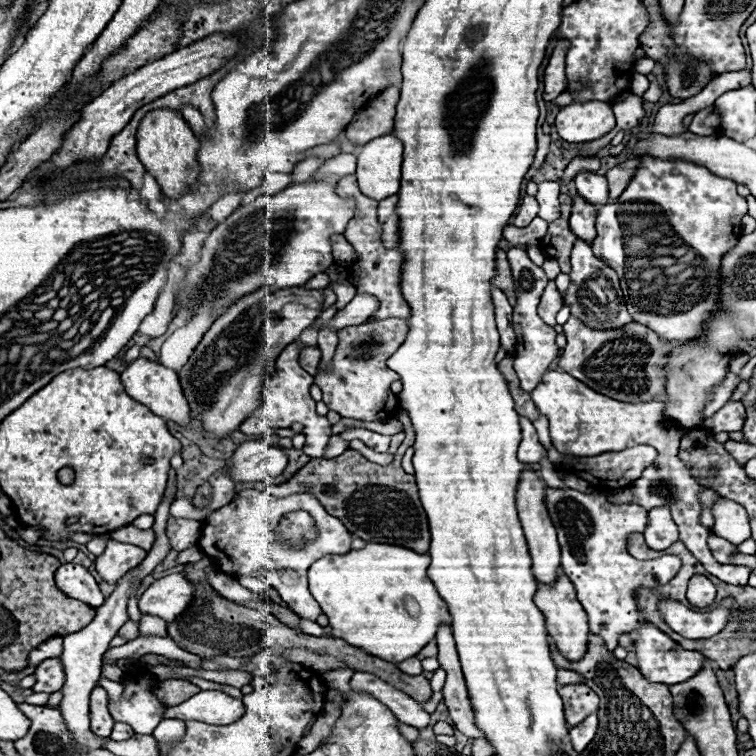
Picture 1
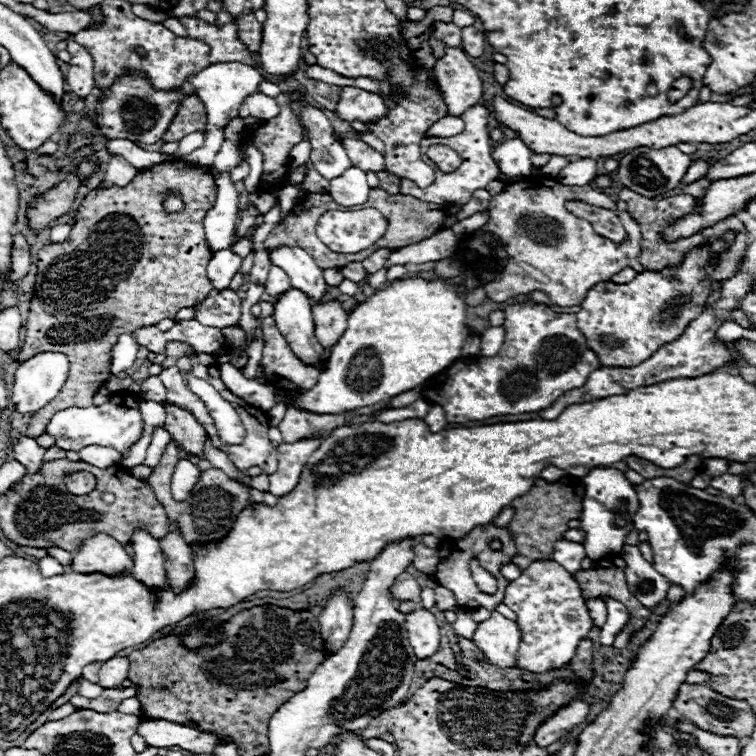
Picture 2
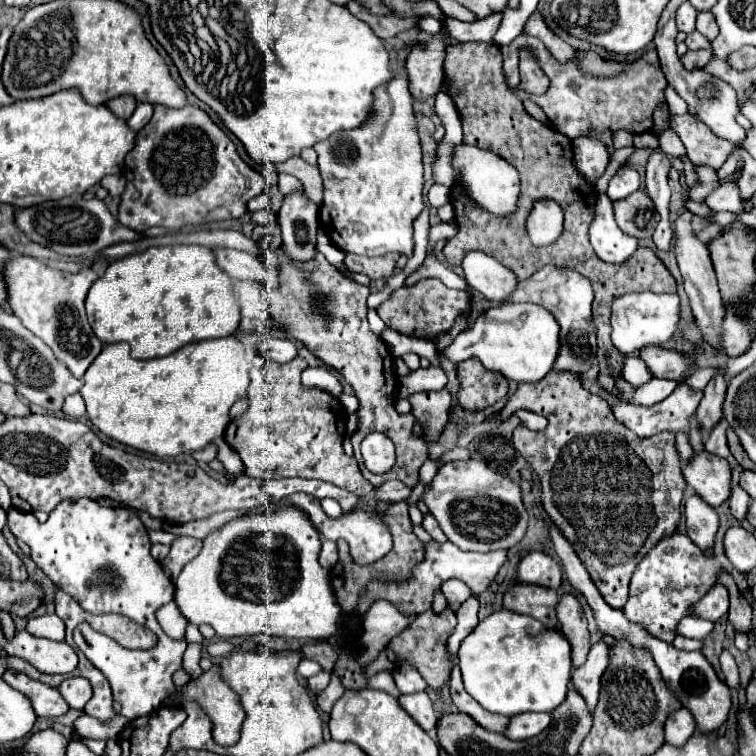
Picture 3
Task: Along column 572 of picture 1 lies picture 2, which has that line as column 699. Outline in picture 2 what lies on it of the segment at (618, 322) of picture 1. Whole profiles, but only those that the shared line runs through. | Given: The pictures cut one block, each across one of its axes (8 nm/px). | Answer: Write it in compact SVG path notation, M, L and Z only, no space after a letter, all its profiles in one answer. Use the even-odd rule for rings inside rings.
M726 232L718 240L706 242L702 248L692 248L680 266L662 270L646 270L630 284L600 282L594 284L582 300L578 316L578 330L584 334L586 344L600 360L600 366L630 368L650 358L662 344L676 340L694 318L704 312L706 300L712 292L710 276L704 266L710 258L718 258L734 242L736 232Z

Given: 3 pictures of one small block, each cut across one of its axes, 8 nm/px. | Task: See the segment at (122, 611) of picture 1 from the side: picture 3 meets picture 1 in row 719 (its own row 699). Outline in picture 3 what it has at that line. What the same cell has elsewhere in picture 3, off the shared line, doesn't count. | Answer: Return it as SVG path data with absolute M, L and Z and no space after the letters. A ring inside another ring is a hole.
M68 678L58 686L58 690L74 710L82 710L84 704L92 698L92 686L86 678Z

